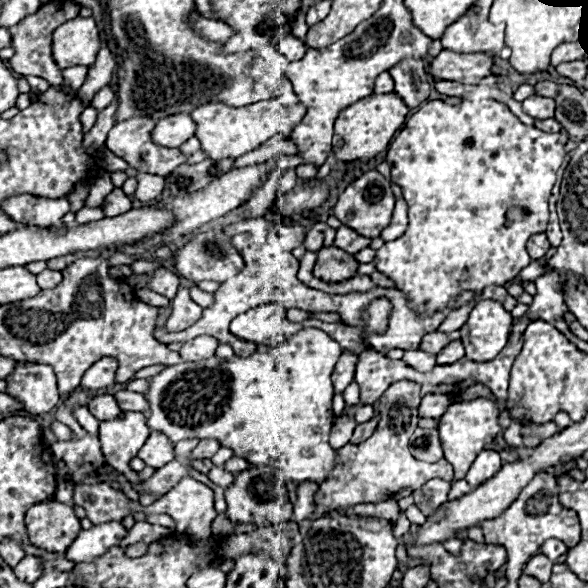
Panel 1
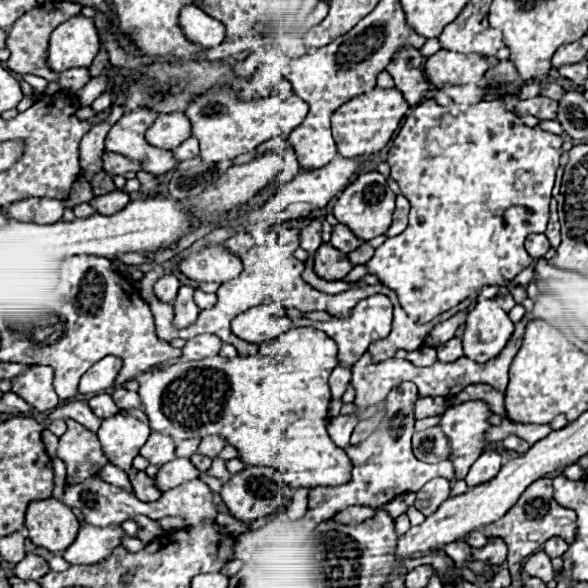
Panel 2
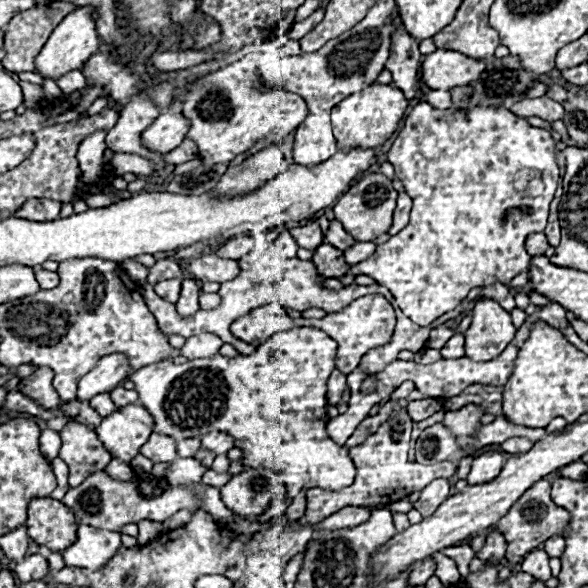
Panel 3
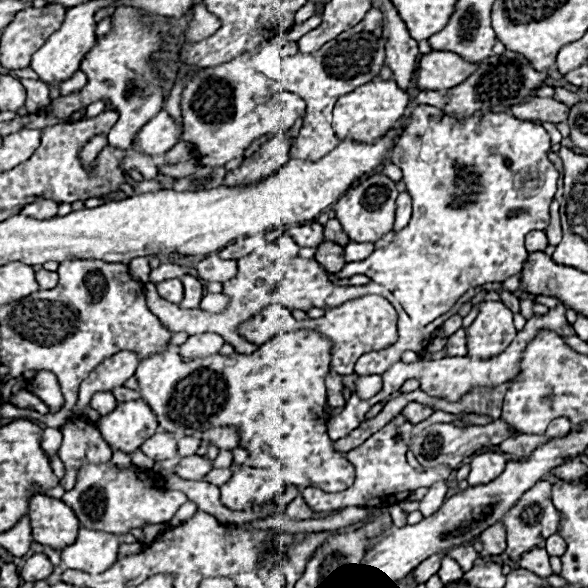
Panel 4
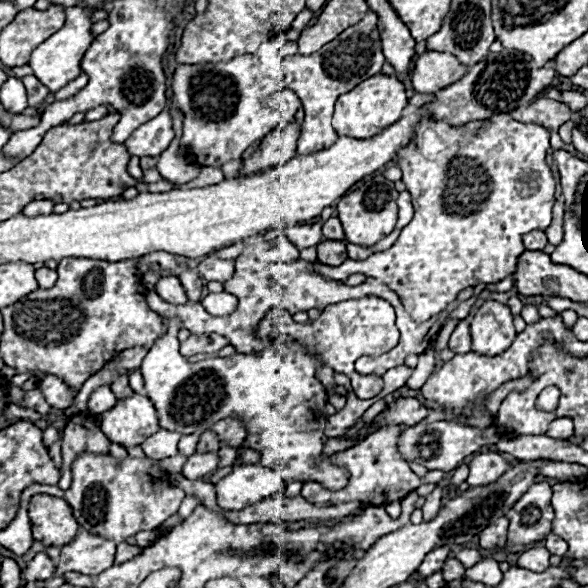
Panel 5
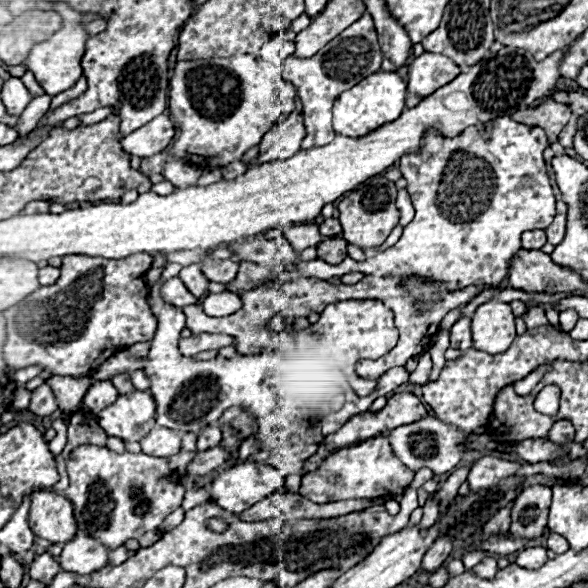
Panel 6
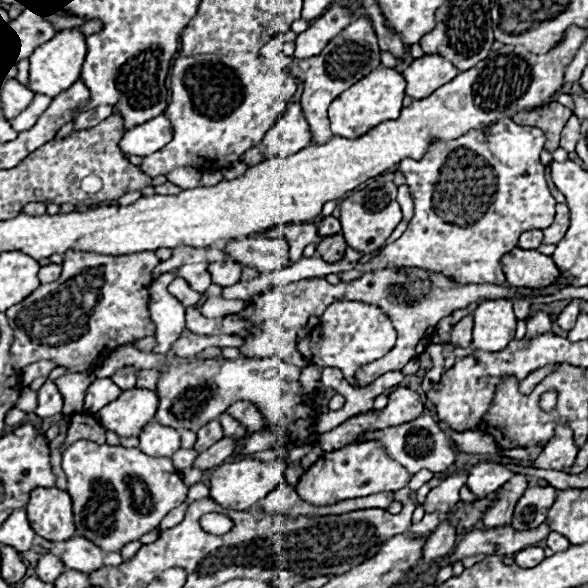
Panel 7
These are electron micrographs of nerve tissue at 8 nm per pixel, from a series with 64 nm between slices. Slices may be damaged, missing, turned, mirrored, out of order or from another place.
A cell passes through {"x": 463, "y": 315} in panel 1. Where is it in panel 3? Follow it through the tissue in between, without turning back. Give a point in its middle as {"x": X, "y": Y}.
{"x": 439, "y": 337}

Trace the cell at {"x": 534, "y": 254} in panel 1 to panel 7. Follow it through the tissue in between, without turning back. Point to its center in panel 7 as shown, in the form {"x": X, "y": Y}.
{"x": 532, "y": 240}

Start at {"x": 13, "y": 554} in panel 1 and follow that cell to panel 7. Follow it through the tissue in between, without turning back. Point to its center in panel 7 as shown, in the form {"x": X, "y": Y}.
{"x": 16, "y": 532}

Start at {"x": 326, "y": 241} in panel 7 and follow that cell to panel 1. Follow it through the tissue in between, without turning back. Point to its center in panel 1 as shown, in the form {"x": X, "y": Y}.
{"x": 333, "y": 266}

